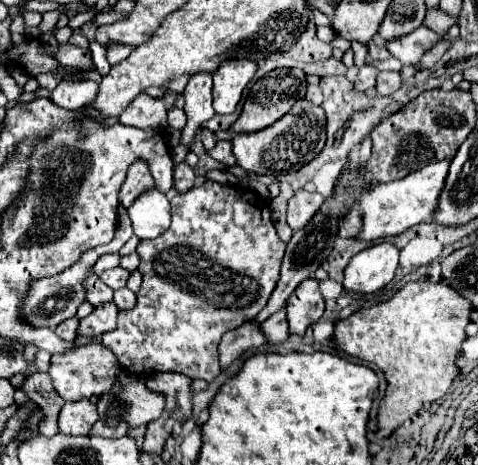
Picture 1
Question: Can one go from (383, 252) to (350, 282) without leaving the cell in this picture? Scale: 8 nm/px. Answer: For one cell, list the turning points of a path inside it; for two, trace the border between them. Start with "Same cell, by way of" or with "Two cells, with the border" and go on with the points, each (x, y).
Same cell, by way of (352, 271)

